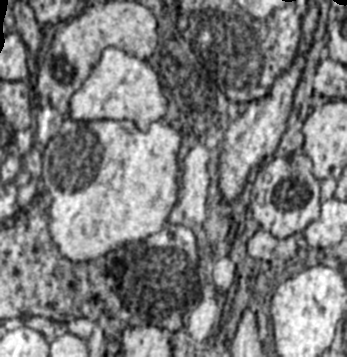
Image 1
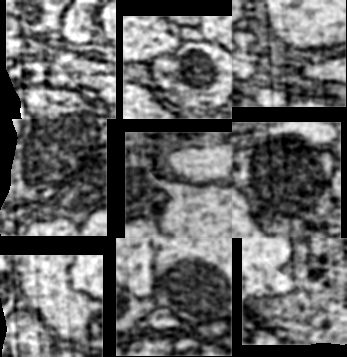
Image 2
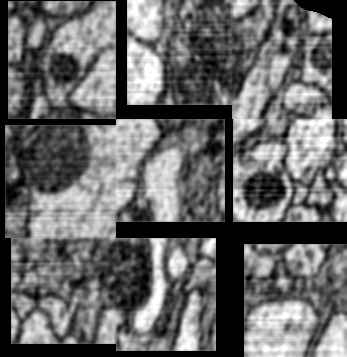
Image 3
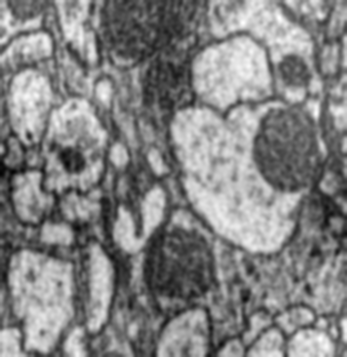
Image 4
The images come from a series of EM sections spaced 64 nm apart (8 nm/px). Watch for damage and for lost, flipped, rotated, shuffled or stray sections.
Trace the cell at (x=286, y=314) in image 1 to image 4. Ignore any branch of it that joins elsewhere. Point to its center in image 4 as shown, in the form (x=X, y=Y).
(x=41, y=293)

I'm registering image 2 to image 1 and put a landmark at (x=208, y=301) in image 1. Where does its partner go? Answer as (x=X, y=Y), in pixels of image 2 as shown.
(x=301, y=126)

